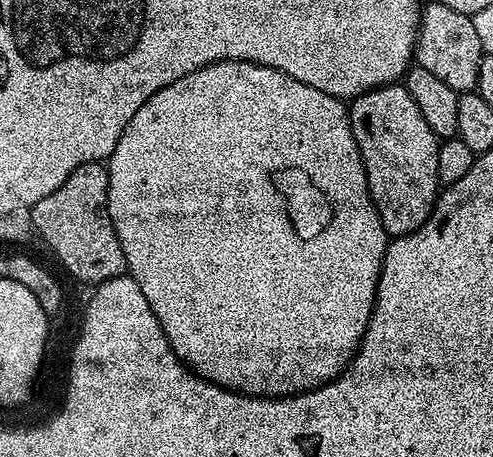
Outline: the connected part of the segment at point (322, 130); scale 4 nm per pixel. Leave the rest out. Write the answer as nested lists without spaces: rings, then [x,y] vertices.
[[[236,59],[210,63],[181,77],[181,81],[173,81],[173,85],[165,85],[165,89],[153,93],[153,97],[149,97],[149,101],[145,101],[145,105],[141,105],[141,109],[137,109],[137,113],[133,113],[129,125],[125,125],[125,129],[121,133],[121,141],[117,141],[111,158],[106,160],[105,166],[109,177],[107,212],[127,262],[126,274],[130,275],[133,281],[137,281],[137,285],[141,285],[141,293],[145,293],[145,301],[149,301],[149,309],[153,309],[173,353],[185,366],[191,368],[203,379],[224,387],[226,391],[237,391],[241,395],[262,395],[268,399],[281,399],[284,395],[300,395],[303,391],[315,391],[318,387],[331,383],[346,372],[351,360],[355,357],[355,352],[359,350],[359,342],[363,340],[363,334],[369,325],[369,317],[375,308],[375,294],[379,284],[379,274],[383,268],[383,258],[387,252],[389,236],[385,225],[381,225],[381,217],[371,200],[365,165],[361,153],[357,149],[357,141],[353,137],[351,113],[344,100],[333,97],[329,93],[321,93],[321,89],[313,89],[313,85],[305,85],[305,81],[297,81],[293,77],[289,77],[289,73],[281,73],[272,67],[262,67],[256,63],[246,63]]]

